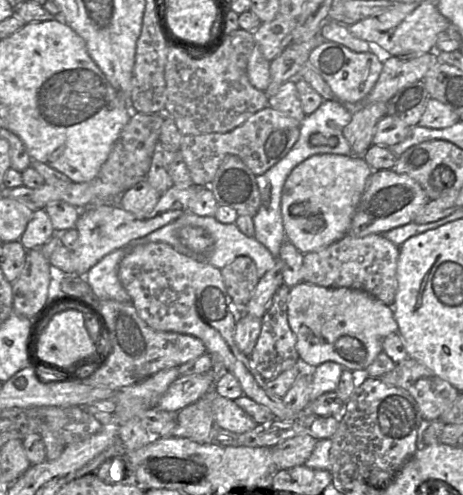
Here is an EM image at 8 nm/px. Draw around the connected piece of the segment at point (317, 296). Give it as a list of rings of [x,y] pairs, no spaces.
[[[304,281],[290,287],[287,319],[296,336],[299,365],[303,369],[314,369],[324,362],[333,361],[361,375],[383,351],[384,339],[398,332],[393,309],[373,295]]]

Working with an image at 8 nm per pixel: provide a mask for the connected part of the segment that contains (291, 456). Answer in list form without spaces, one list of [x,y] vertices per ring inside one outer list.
[[[305,432],[271,447],[276,471],[304,465],[311,456],[317,441],[310,432]]]

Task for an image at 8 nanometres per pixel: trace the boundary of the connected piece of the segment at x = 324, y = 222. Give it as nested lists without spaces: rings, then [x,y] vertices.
[[[336,154],[313,155],[294,167],[285,180],[281,196],[286,239],[303,254],[342,239],[348,234],[372,172],[363,157]]]

